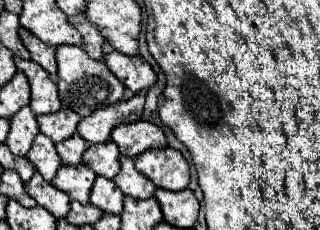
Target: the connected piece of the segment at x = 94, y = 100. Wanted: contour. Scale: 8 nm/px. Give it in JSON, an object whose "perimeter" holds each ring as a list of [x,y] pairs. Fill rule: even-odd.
{"perimeter":[[[59,46],[57,48],[57,66],[59,66],[59,100],[63,108],[77,112],[79,116],[89,116],[91,112],[111,106],[123,100],[125,86],[113,76],[113,72],[101,62],[91,60],[81,46]]]}

